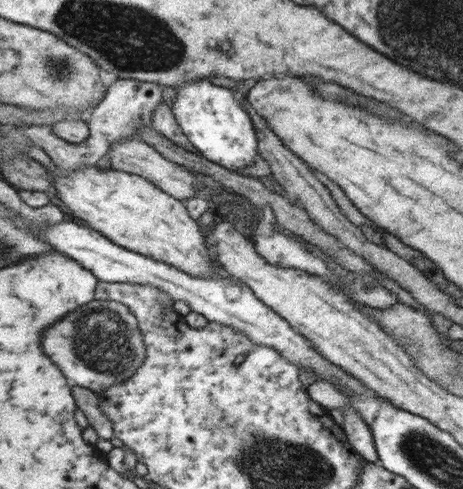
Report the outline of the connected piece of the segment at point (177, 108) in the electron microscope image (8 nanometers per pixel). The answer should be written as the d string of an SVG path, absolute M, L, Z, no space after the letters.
M206 78L187 80L175 89L178 95L174 99L172 112L183 133L201 156L231 171L254 162L258 152L256 131L234 89L214 85Z

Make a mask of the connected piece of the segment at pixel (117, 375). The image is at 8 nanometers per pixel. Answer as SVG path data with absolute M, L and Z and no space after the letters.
M94 299L46 329L44 352L69 382L98 393L133 376L145 363L148 348L136 315L116 301Z

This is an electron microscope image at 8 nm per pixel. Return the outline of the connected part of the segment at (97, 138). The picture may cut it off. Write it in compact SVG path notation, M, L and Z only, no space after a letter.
M116 79L116 81L110 85L109 92L106 93L106 98L103 98L95 106L94 110L91 111L87 121L89 135L84 143L67 143L59 136L56 136L48 125L33 124L30 126L16 125L13 127L17 128L17 130L21 130L21 132L23 132L23 134L25 134L28 138L32 138L33 142L36 143L38 147L42 148L42 150L44 150L48 156L50 156L53 162L56 163L56 166L60 167L61 169L73 171L78 167L95 166L95 161L107 154L109 148L117 142L126 142L127 140L133 141L134 139L138 138L142 139L139 136L141 128L151 126L152 112L154 112L154 109L157 108L161 102L163 102L162 86L158 83L139 81L136 79Z

